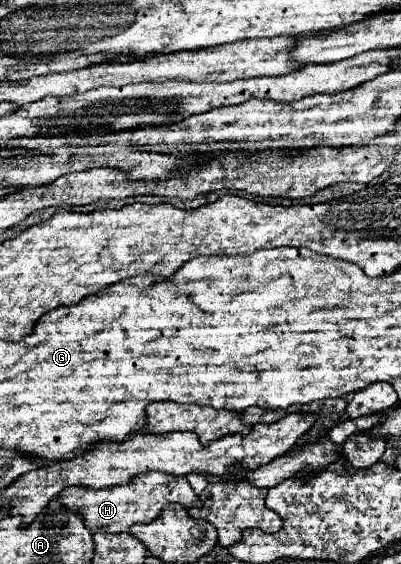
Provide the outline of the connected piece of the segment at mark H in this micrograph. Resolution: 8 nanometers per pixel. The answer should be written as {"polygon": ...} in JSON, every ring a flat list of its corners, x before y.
{"polygon":[[147,471,147,475,139,475,133,483,121,487,107,487,107,489,89,489,89,487,67,487,57,497,61,505,79,513,89,531,107,531,107,533,127,533,127,529,135,523,151,523,165,505,179,503,185,507,201,507,199,497,193,493,189,481,185,477,167,475,161,471]]}

